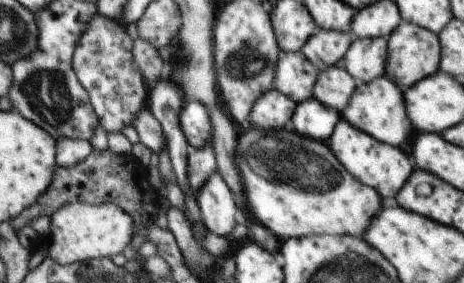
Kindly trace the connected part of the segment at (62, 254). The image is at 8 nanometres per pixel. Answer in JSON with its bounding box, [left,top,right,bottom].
[47,202,135,264]

